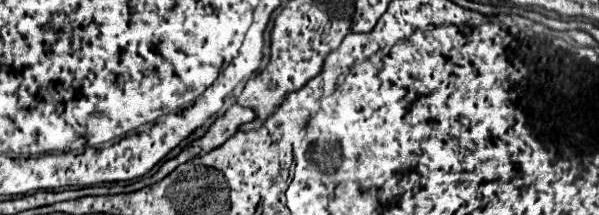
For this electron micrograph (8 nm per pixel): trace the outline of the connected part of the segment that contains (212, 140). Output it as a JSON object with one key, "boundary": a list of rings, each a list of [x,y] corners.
{"boundary":[[[234,103],[222,117],[218,117],[218,119],[206,129],[206,133],[204,133],[200,139],[196,139],[194,143],[190,143],[190,145],[188,145],[184,151],[180,151],[180,155],[176,155],[174,159],[164,161],[160,169],[158,169],[153,176],[144,178],[142,181],[136,183],[137,188],[139,189],[158,183],[158,181],[164,179],[168,173],[172,173],[180,163],[184,163],[184,161],[188,161],[188,159],[192,159],[192,157],[204,155],[204,153],[208,153],[210,149],[220,147],[226,139],[230,139],[230,137],[238,131],[238,127],[240,127],[242,123],[248,123],[248,121],[252,121],[252,119],[254,119],[252,109],[246,109],[246,107],[240,107],[238,103]]]}

